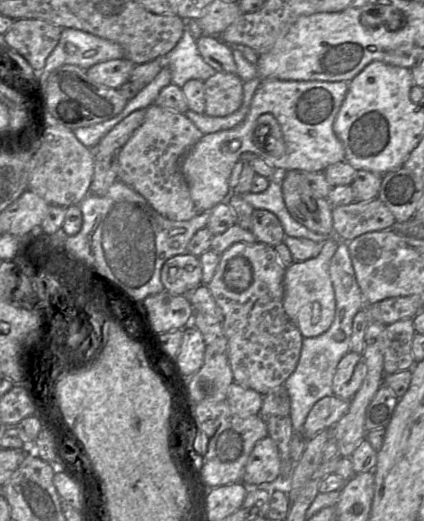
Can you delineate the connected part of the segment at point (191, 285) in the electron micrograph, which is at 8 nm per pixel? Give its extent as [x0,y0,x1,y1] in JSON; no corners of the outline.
[160,253,202,294]

